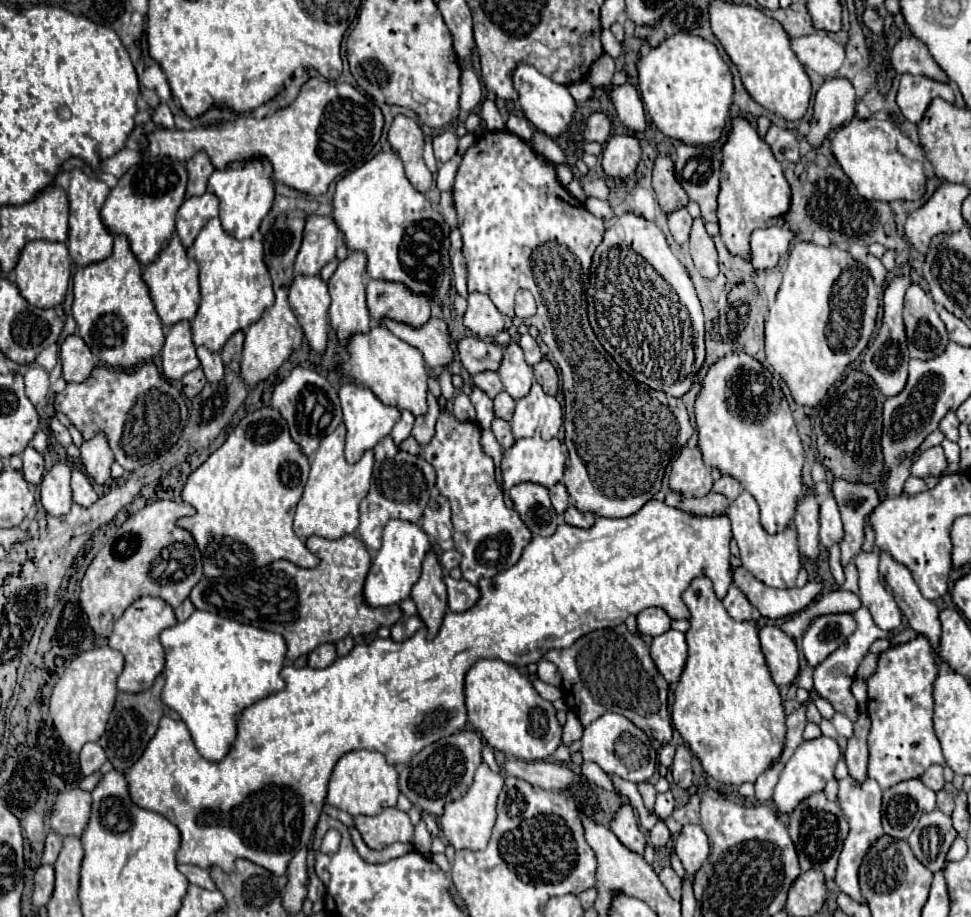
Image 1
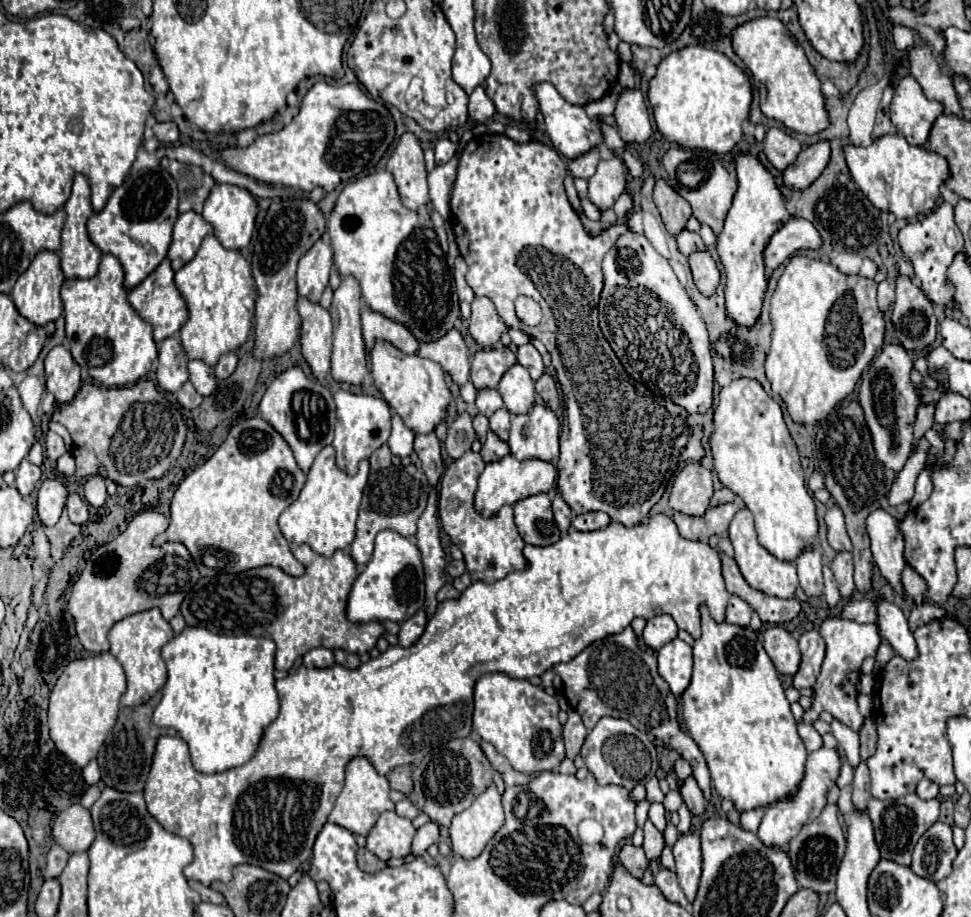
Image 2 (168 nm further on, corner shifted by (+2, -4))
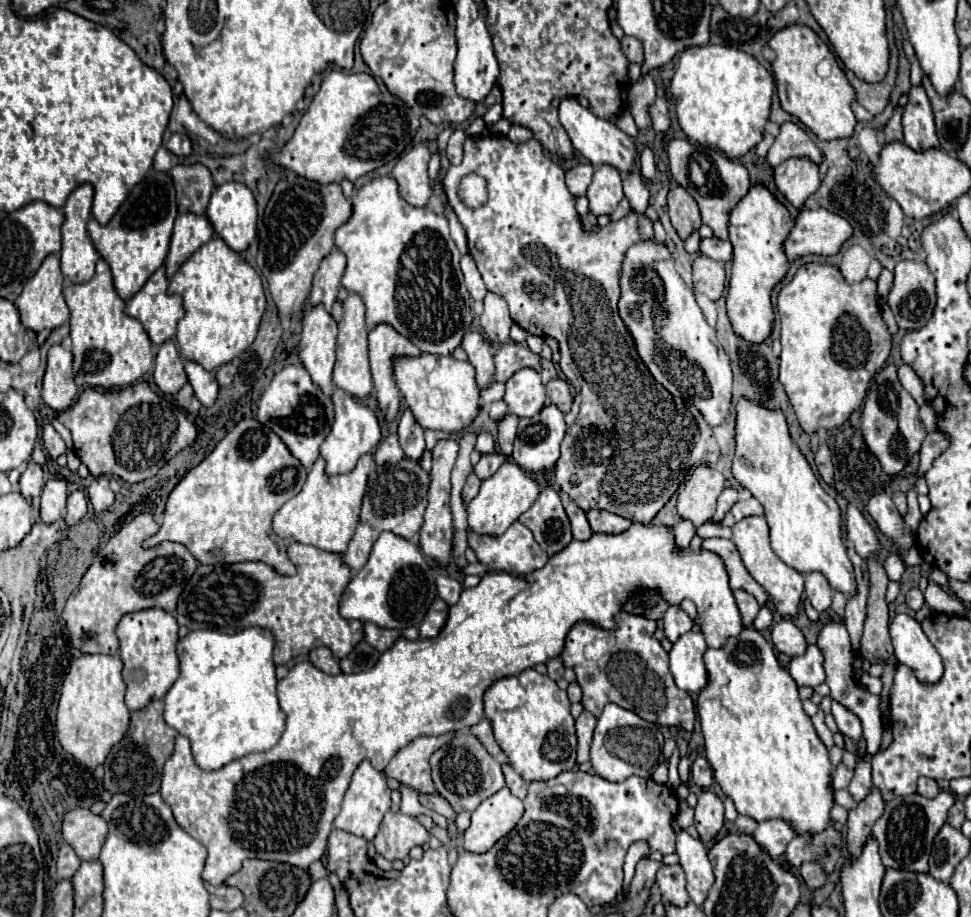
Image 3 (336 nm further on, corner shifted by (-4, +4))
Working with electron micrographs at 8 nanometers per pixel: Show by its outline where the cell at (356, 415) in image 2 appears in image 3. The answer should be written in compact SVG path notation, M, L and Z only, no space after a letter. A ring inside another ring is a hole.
M341 388L333 392L333 404L335 404L335 422L329 436L321 444L321 456L327 462L327 474L347 474L355 468L359 456L371 452L379 444L381 426L377 414L369 406L361 404L351 394L345 394Z

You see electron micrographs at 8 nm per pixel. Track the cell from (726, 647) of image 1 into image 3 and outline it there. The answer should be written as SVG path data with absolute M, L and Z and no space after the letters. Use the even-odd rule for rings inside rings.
M743 628L743 632L739 632L739 636L731 636L731 640L727 640L727 644L723 644L723 648L709 648L703 656L705 660L705 668L707 668L707 686L697 694L697 712L699 712L699 722L701 722L701 732L705 738L705 748L707 748L707 760L713 768L713 776L719 782L721 790L725 792L725 796L729 796L735 802L735 808L739 814L743 816L751 816L753 820L761 822L767 818L785 818L787 822L791 822L791 826L795 828L797 834L803 832L821 832L823 828L827 828L829 824L829 810L833 806L833 788L831 786L831 762L829 762L829 754L827 748L823 746L823 742L819 740L811 718L805 714L805 710L801 708L801 700L797 694L797 684L791 678L791 674L781 666L781 662L777 660L775 650L771 648L771 644L763 638L763 634L755 628Z

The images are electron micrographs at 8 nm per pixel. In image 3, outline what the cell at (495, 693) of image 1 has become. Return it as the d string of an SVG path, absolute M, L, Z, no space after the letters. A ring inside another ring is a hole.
M529 668L517 676L495 680L485 690L485 718L493 726L495 740L507 754L513 770L525 780L549 780L563 770L575 766L577 736L573 716L569 714L569 698L549 678Z

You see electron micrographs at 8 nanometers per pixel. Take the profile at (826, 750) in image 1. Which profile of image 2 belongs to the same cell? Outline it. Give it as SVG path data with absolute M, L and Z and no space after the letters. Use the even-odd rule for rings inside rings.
M819 748L819 750L811 752L807 758L805 780L801 782L801 788L795 792L795 796L791 800L777 802L765 810L765 816L763 816L761 826L757 830L757 838L769 848L787 846L805 824L813 822L823 812L823 808L827 804L827 792L835 786L835 780L839 776L839 768L841 768L841 762L839 762L839 756L835 750Z

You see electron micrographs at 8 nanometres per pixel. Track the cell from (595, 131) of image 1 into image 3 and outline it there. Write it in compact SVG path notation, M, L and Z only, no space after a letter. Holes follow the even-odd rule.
M577 164L567 172L567 188L573 196L581 196L587 192L591 180L593 180L595 168L591 164Z

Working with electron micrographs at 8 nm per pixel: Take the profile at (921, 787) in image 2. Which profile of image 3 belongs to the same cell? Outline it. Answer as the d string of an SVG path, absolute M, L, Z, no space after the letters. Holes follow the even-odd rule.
M921 776L921 778L919 778L919 788L917 788L917 792L919 792L921 796L925 796L925 798L935 798L937 792L939 792L939 786L937 786L935 780Z

